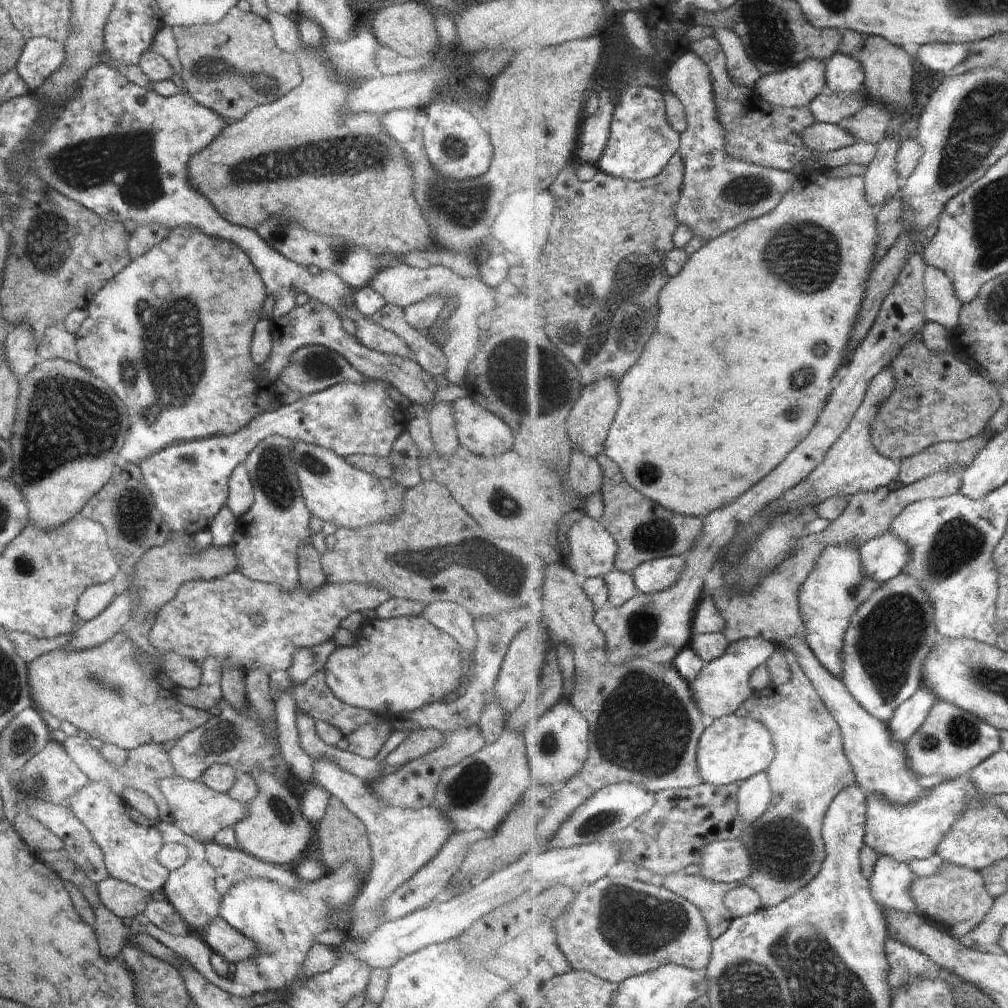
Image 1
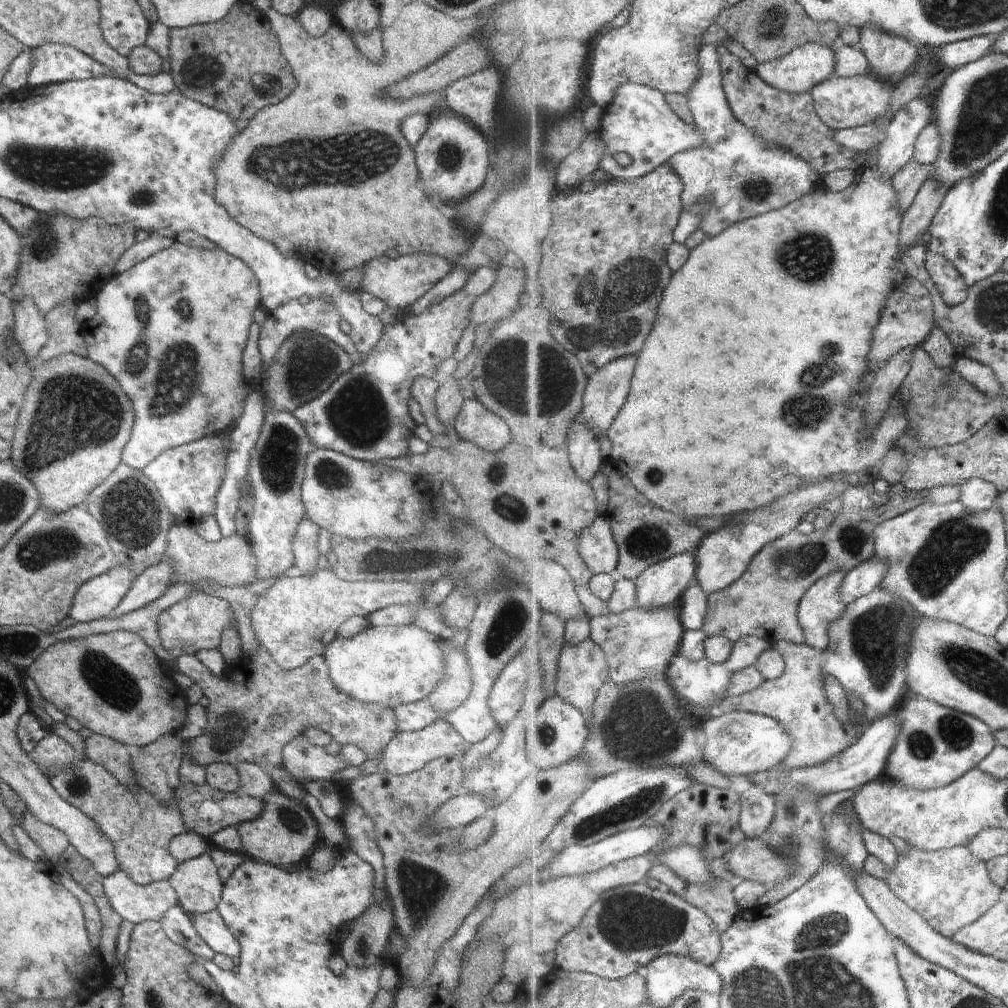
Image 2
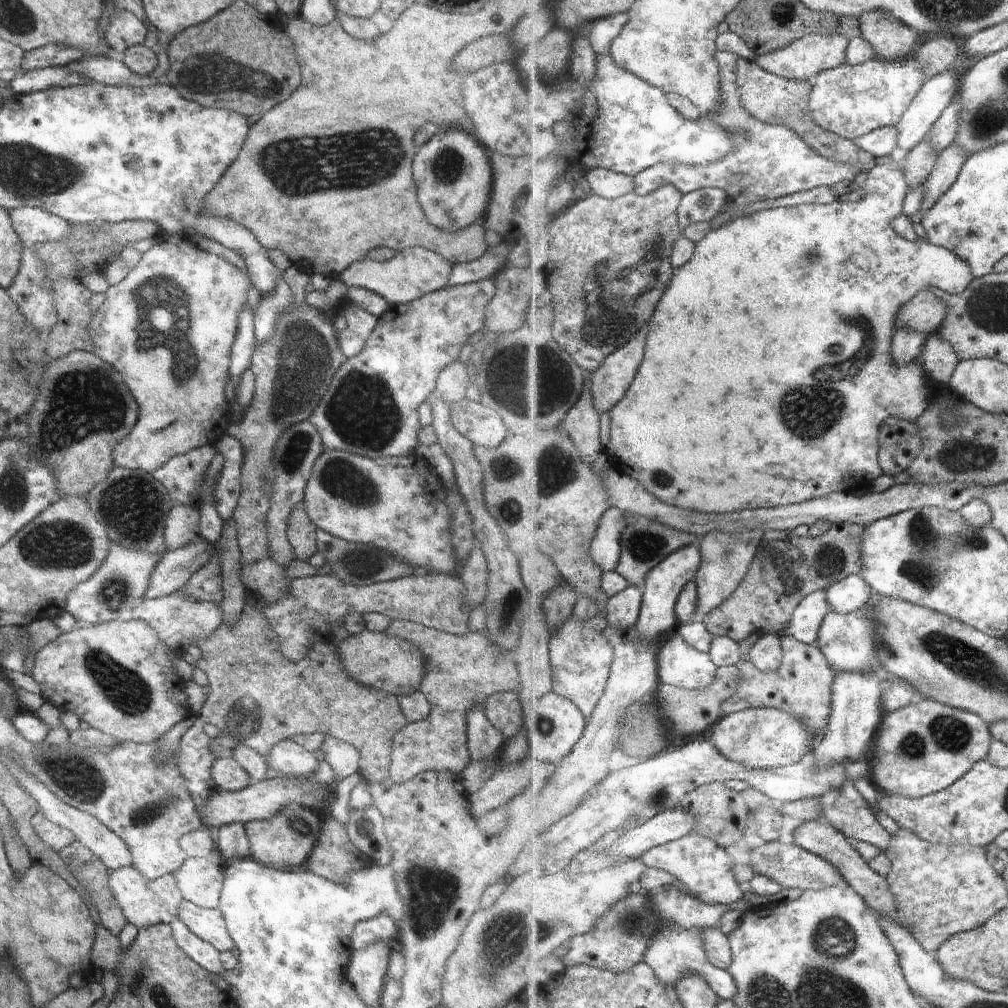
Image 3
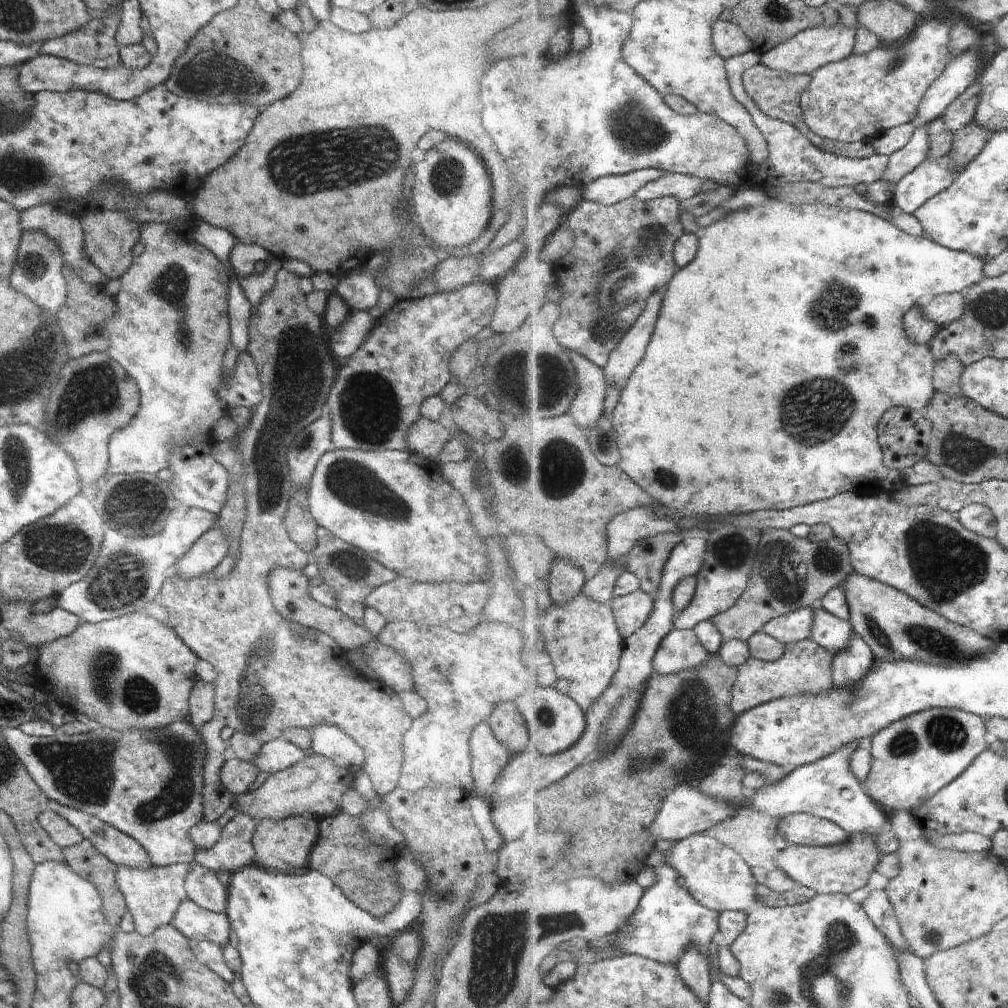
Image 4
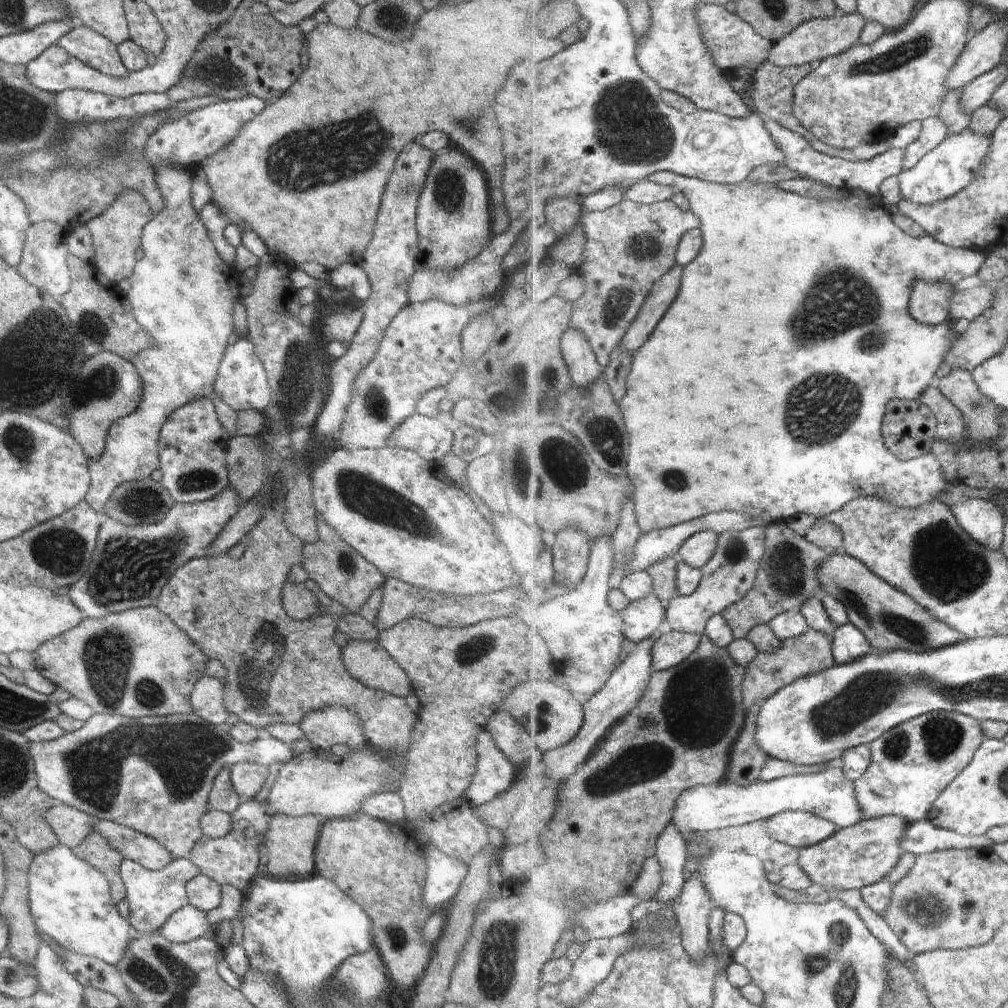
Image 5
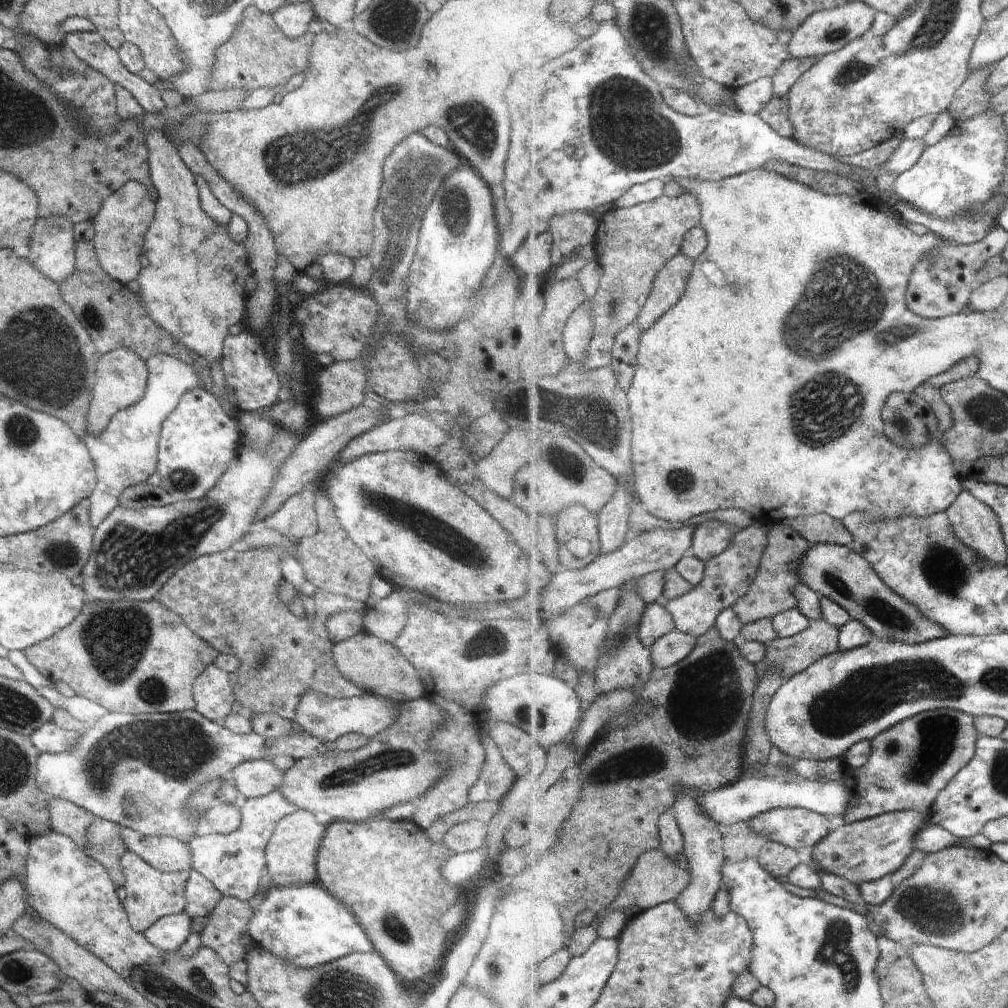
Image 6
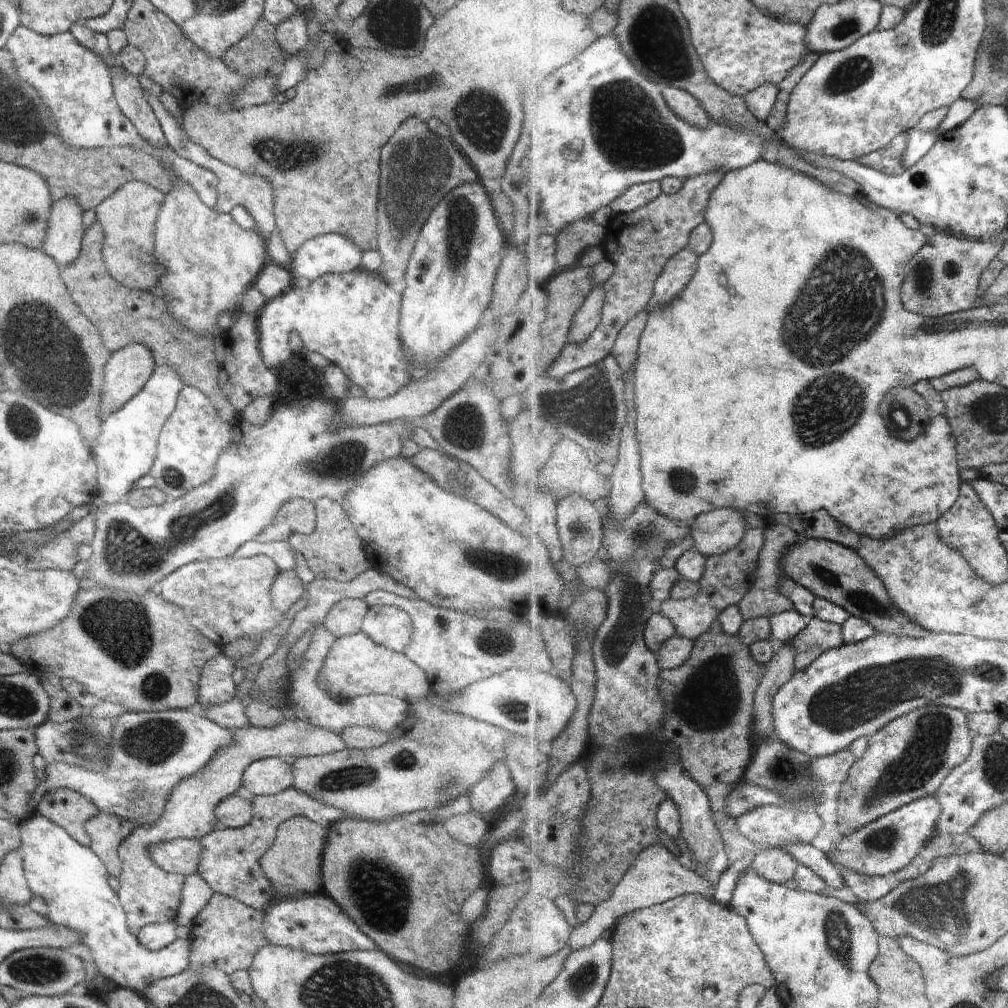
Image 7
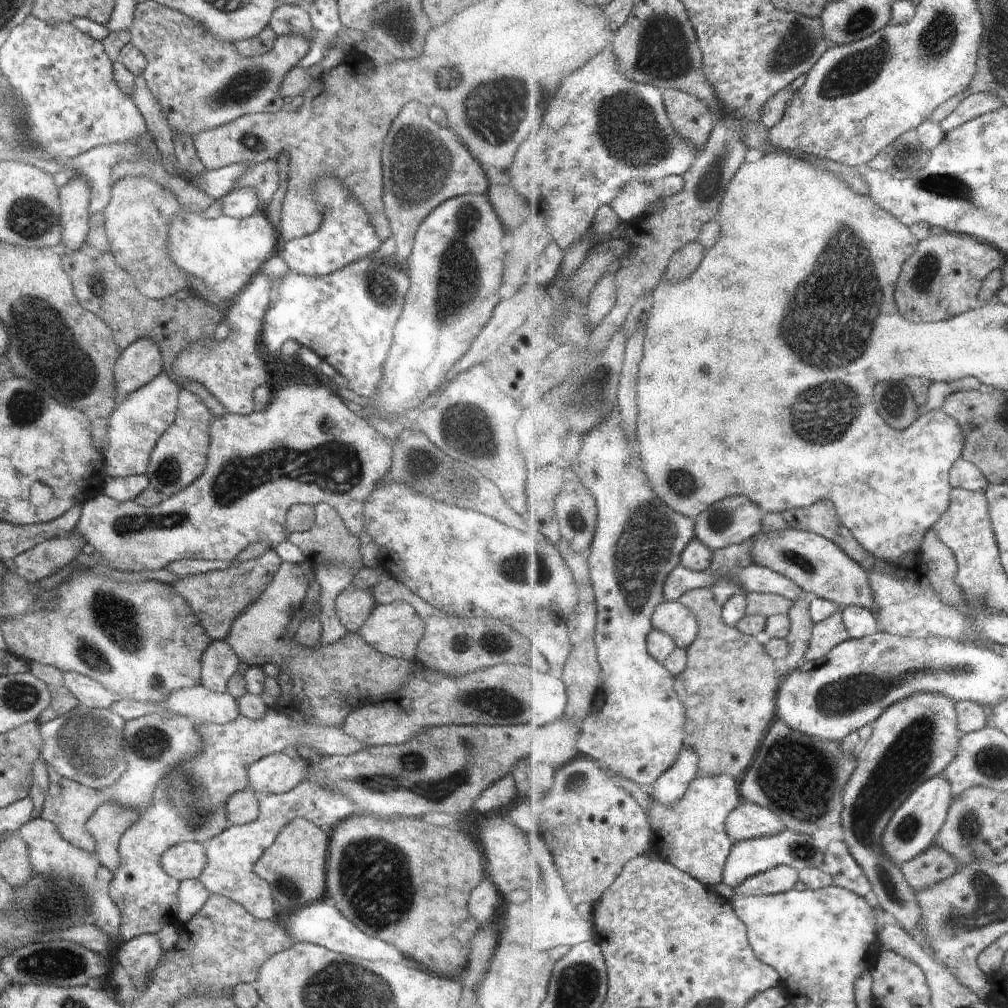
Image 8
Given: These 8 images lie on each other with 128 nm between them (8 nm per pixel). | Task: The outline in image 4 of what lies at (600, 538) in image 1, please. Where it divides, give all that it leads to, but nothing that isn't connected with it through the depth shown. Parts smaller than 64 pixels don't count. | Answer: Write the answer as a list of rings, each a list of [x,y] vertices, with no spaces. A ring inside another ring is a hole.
[[[776,199],[770,200],[768,204],[770,206],[736,210],[726,218],[705,227],[701,231],[701,245],[696,260],[686,268],[679,269],[665,288],[666,298],[654,338],[647,350],[648,354],[638,370],[632,374],[632,378],[624,383],[613,422],[618,430],[618,442],[623,456],[622,462],[617,465],[640,483],[646,492],[653,495],[660,506],[668,508],[670,514],[662,514],[654,508],[642,506],[637,513],[617,515],[614,522],[610,522],[608,533],[609,560],[612,560],[612,564],[622,564],[622,560],[632,552],[638,540],[678,531],[678,522],[690,514],[712,514],[711,517],[720,517],[728,514],[746,515],[762,510],[792,510],[821,500],[830,500],[845,492],[893,495],[910,488],[903,476],[904,470],[888,468],[884,462],[886,456],[879,440],[879,424],[886,412],[896,406],[908,406],[922,412],[927,410],[938,391],[935,386],[938,359],[930,343],[922,344],[910,338],[905,326],[906,314],[923,301],[944,293],[965,292],[966,288],[970,289],[983,281],[987,261],[970,252],[944,246],[926,234],[908,234],[898,229],[890,220],[864,210],[840,205],[788,204]]]

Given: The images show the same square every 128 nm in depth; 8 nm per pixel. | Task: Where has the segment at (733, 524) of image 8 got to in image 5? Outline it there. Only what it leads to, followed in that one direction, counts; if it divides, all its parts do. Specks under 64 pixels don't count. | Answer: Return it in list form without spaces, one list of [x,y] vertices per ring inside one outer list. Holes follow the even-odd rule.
[[[712,530],[704,531],[684,543],[679,554],[681,561],[703,569],[716,556],[721,536]]]

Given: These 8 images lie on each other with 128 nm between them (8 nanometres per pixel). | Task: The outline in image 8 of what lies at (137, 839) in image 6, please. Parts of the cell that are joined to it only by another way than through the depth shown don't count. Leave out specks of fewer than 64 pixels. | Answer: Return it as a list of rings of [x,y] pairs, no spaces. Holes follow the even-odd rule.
[[[183,842],[172,846],[162,854],[162,868],[176,880],[198,879],[206,866],[204,845],[197,842]]]

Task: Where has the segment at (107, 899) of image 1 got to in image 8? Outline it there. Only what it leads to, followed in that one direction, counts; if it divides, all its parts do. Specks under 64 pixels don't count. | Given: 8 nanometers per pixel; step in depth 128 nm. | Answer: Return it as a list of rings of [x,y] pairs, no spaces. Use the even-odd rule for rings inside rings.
[[[268,706],[258,720],[239,715],[228,724],[199,723],[197,729],[202,738],[202,754],[180,762],[162,776],[154,790],[154,802],[146,806],[144,813],[120,838],[120,862],[112,871],[108,894],[122,916],[120,934],[123,941],[141,934],[157,934],[164,926],[177,925],[181,881],[172,878],[162,868],[162,854],[183,842],[204,844],[230,828],[226,802],[232,794],[249,788],[248,767],[253,762],[280,753],[288,746],[306,746],[328,756],[350,756],[367,747],[341,727],[294,724],[292,718],[272,706]],[[166,813],[174,817],[174,822],[166,821]]]

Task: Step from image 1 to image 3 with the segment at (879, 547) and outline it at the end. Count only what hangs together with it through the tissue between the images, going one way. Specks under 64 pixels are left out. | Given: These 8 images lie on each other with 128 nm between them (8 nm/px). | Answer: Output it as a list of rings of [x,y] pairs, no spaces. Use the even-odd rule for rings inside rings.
[[[850,576],[845,581],[837,582],[829,588],[829,601],[838,614],[860,613],[866,607],[876,592],[872,586],[860,576]]]

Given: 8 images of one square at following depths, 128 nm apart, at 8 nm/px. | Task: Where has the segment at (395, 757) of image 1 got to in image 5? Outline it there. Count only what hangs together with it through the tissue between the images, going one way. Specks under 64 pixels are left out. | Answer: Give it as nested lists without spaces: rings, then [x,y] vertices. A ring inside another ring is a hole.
[[[519,609],[511,616],[488,619],[488,622],[462,628],[437,627],[420,618],[410,618],[392,628],[379,629],[377,641],[406,672],[412,691],[421,702],[406,755],[406,778],[397,792],[404,800],[405,819],[414,829],[419,829],[422,820],[428,814],[434,814],[434,810],[463,798],[476,774],[478,733],[484,730],[490,716],[502,708],[502,700],[524,682],[550,680],[552,674],[558,676],[558,666],[549,643],[546,644],[540,628],[534,632],[533,628],[526,626],[525,616],[524,610]]]

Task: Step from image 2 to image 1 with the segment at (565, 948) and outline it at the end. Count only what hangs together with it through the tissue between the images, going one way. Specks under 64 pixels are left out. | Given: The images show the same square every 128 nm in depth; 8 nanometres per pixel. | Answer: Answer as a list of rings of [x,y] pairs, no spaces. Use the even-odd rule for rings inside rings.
[[[606,876],[586,891],[576,894],[573,904],[555,925],[560,954],[564,960],[570,960],[562,966],[589,971],[606,981],[620,984],[628,978],[659,970],[669,963],[690,969],[707,968],[710,965],[713,958],[713,938],[704,912],[672,890],[646,882],[634,882],[634,886],[620,886],[616,878]]]

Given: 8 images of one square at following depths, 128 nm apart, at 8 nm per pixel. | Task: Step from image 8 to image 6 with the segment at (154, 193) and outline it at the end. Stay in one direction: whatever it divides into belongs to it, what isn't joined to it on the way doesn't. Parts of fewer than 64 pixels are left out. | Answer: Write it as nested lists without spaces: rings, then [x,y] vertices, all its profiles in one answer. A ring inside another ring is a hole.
[[[129,181],[103,201],[98,215],[91,221],[95,236],[91,241],[101,270],[110,280],[124,286],[138,279],[144,238],[155,214],[155,204],[142,184]]]

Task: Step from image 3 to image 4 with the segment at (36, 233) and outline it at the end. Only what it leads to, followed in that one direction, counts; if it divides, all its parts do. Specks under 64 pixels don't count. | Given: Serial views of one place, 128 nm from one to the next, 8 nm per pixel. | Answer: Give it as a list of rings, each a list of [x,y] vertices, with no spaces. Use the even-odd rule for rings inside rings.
[[[44,204],[20,211],[20,222],[22,224],[22,231],[38,230],[38,232],[46,234],[48,238],[52,238],[52,240],[60,246],[65,264],[70,264],[70,268],[78,274],[78,278],[82,278],[84,282],[92,284],[92,286],[100,287],[106,284],[108,281],[107,276],[104,276],[104,274],[94,266],[91,260],[84,258],[83,230],[81,221],[77,217],[58,212],[58,208],[55,208],[51,204]]]

